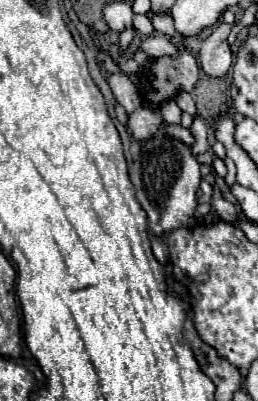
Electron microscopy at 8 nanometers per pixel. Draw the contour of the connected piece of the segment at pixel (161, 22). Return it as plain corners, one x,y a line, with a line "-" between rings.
153,16
153,26
155,26
157,32
171,34
173,40
185,40
185,36
181,36
181,34
173,28
173,18
171,18
171,16

